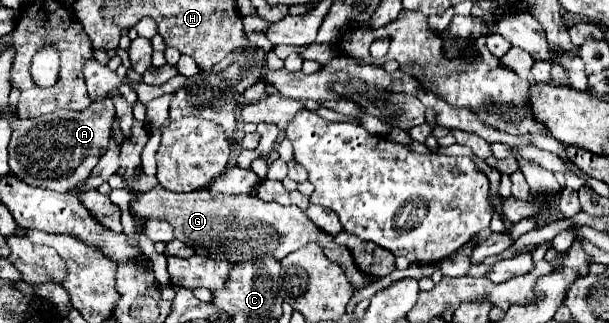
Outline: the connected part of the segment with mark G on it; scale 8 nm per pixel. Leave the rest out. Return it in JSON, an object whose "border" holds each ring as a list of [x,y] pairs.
{"border":[[[157,184],[153,190],[145,192],[139,200],[131,204],[131,212],[147,220],[151,218],[167,220],[173,226],[177,240],[185,242],[187,246],[193,246],[199,256],[227,258],[231,264],[261,256],[275,256],[277,260],[283,260],[287,254],[307,246],[309,242],[315,242],[331,262],[339,264],[345,270],[355,290],[367,286],[367,278],[363,278],[363,274],[355,270],[351,254],[347,254],[347,248],[335,246],[329,234],[319,234],[315,226],[307,222],[305,212],[299,210],[297,206],[263,202],[257,194],[219,196],[219,198],[211,198],[211,194],[203,194],[203,190],[191,194],[177,194]]]}

